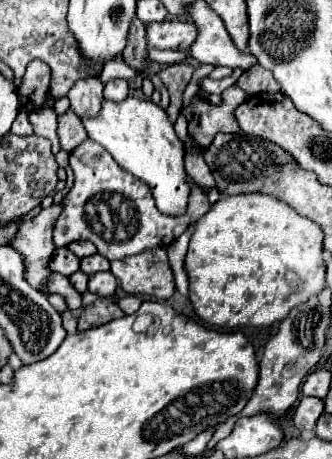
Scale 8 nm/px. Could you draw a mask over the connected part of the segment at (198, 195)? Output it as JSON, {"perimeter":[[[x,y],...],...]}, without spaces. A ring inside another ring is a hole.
{"perimeter":[[[86,140],[70,152],[70,168],[74,172],[74,184],[62,198],[62,214],[54,224],[56,248],[68,246],[68,242],[76,240],[90,240],[98,248],[98,254],[102,254],[110,262],[120,260],[150,250],[158,244],[168,246],[186,230],[190,222],[198,220],[210,208],[206,196],[194,186],[194,180],[190,180],[192,194],[186,214],[172,218],[158,212],[148,186],[122,170],[114,162],[114,158],[94,140]],[[94,196],[108,196],[108,200],[94,202]]]}

